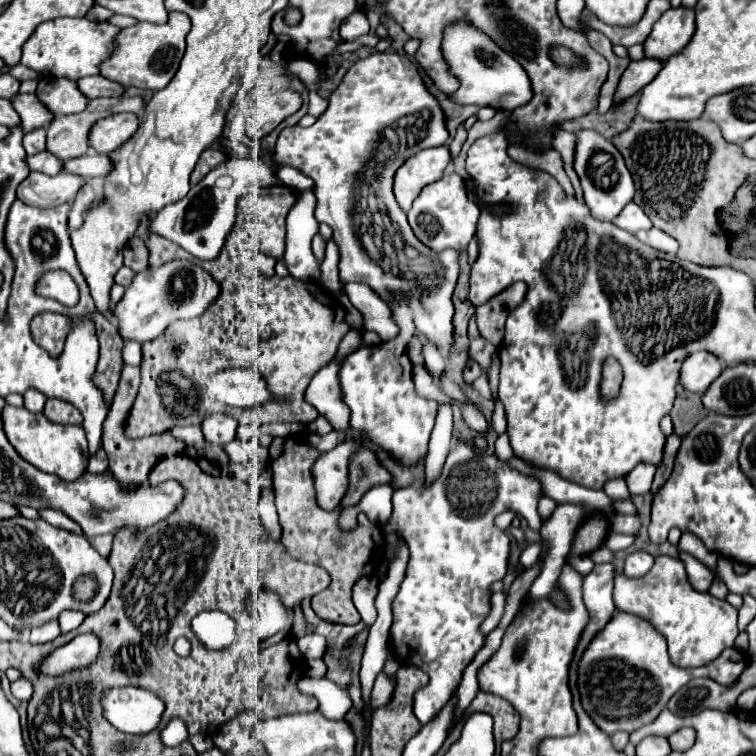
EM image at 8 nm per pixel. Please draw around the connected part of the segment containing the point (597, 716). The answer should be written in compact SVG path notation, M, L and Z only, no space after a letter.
M617 612L609 624L595 634L577 664L581 706L605 734L611 736L617 730L633 732L653 722L669 698L691 678L707 676L727 686L739 678L745 666L747 658L743 652L729 648L707 666L691 670L677 668L667 656L665 638L653 626L649 626L647 620L627 612Z

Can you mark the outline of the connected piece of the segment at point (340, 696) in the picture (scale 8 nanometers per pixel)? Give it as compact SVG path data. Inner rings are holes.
M301 678L297 686L303 694L315 696L317 702L319 702L319 710L325 712L325 716L329 716L331 720L345 718L345 714L353 706L351 696L347 694L347 690L337 686L335 682L331 682L327 678L321 678L321 680Z

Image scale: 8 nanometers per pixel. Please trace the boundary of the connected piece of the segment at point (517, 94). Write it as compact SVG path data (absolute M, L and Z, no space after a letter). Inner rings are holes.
M457 20L447 24L441 44L443 58L449 66L449 72L459 80L459 88L449 94L455 104L467 106L491 106L495 110L513 110L521 104L527 104L533 96L530 79L519 62L513 60L503 48L499 48L485 32L481 32L469 20Z

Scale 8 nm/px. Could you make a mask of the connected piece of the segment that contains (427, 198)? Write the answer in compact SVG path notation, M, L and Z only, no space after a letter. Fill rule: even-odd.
M445 174L441 180L429 184L413 202L411 210L407 212L409 224L415 232L415 236L429 246L435 252L441 252L445 248L457 248L465 250L471 236L477 230L477 220L479 220L479 208L475 202L467 198L465 182L457 174Z

